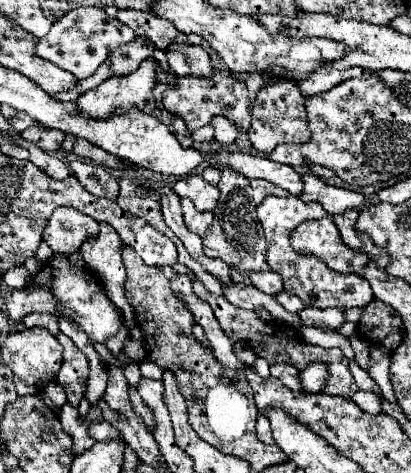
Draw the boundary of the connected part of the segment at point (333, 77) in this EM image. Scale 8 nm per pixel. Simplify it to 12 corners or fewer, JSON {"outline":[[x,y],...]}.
{"outline":[[334,66],[312,72],[298,84],[304,96],[330,90],[348,78],[364,78],[361,67],[336,70]]}

